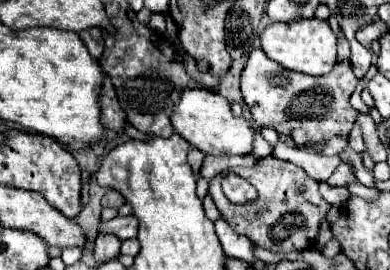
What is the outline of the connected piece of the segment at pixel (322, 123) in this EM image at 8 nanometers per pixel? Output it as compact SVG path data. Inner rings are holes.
M255 49L241 73L241 93L259 127L271 125L279 135L291 137L295 145L303 147L309 141L329 141L335 135L347 137L351 133L359 111L351 107L349 97L357 89L357 81L349 61L339 61L331 73L313 77L289 71Z

